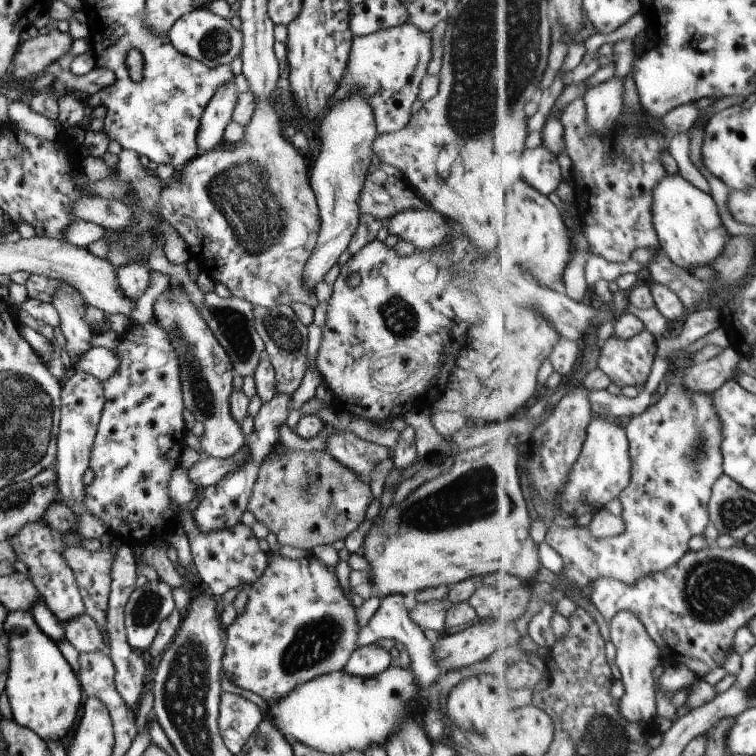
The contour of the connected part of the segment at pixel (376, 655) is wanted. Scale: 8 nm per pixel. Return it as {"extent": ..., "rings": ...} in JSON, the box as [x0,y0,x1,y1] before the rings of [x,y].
{"extent":[343,643,390,678],"rings":[[[373,643],[358,647],[346,662],[343,672],[359,678],[375,678],[390,666],[389,652]]]}

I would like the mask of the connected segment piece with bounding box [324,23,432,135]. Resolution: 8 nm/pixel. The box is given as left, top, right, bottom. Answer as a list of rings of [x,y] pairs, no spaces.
[[[411,23],[381,29],[370,35],[354,38],[351,43],[346,71],[338,89],[328,100],[324,114],[339,101],[359,95],[373,111],[378,135],[399,132],[412,116],[413,103],[418,99],[419,87],[432,59],[431,32],[419,30]]]

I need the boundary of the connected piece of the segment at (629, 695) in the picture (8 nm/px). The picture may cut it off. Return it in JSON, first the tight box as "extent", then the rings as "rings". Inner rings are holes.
{"extent":[610,610,662,724],"rings":[[[626,610],[620,612],[611,623],[610,643],[617,648],[616,663],[621,670],[623,684],[625,685],[625,695],[622,697],[622,714],[629,721],[638,721],[646,724],[655,721],[658,710],[658,680],[655,677],[656,668],[662,663],[662,652],[660,645],[650,636],[646,624],[632,612]]]}

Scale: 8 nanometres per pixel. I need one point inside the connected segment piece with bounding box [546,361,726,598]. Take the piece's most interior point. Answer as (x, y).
(677, 453)

